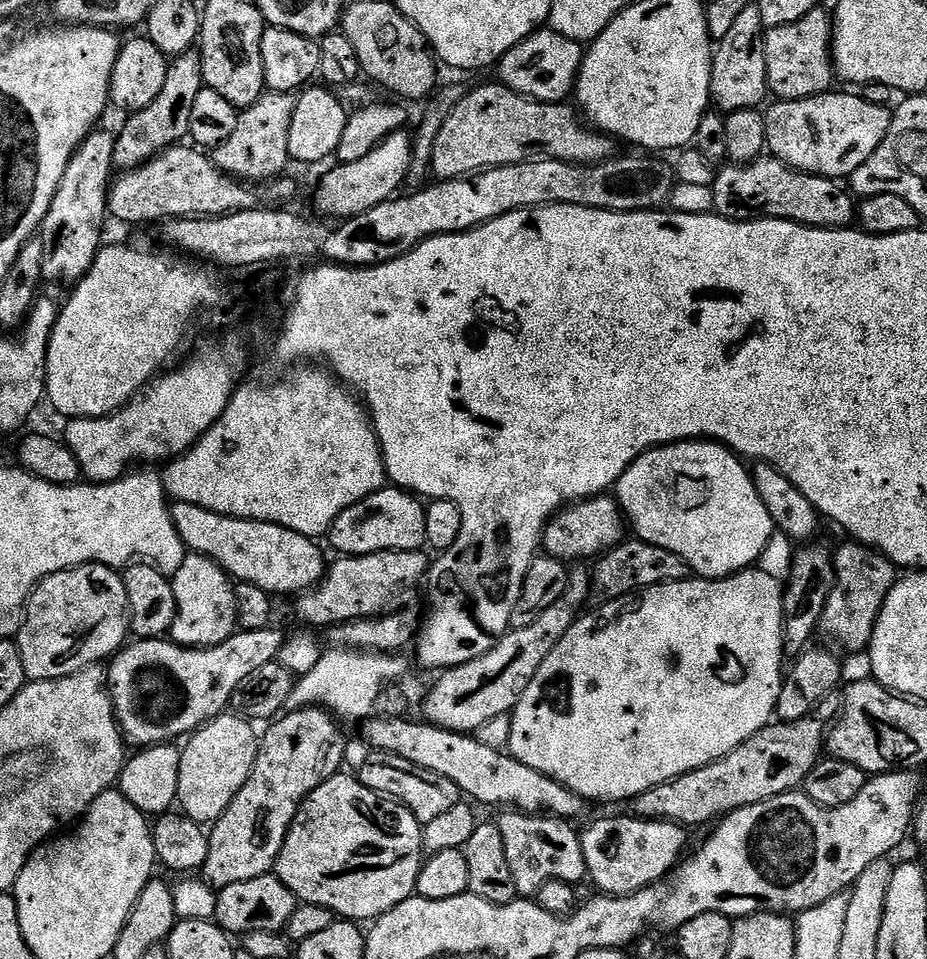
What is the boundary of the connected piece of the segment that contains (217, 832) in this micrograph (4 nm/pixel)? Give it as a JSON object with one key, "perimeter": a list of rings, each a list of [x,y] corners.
{"perimeter":[[[320,706],[303,708],[300,712],[292,713],[289,716],[280,716],[273,719],[267,725],[268,728],[258,740],[258,751],[256,753],[256,761],[254,762],[254,770],[250,774],[250,778],[246,782],[246,786],[242,786],[242,790],[238,790],[238,794],[234,798],[234,802],[230,802],[230,806],[223,812],[220,819],[211,825],[210,835],[208,837],[208,853],[206,854],[206,862],[202,869],[202,876],[207,883],[211,884],[213,889],[219,890],[226,886],[234,886],[234,882],[250,882],[250,878],[258,878],[259,876],[269,875],[276,867],[276,859],[282,850],[282,842],[286,838],[286,834],[290,830],[290,826],[294,822],[296,812],[300,808],[300,803],[314,791],[318,786],[322,786],[322,782],[326,782],[331,776],[337,775],[341,771],[344,763],[343,752],[346,743],[346,736],[340,733],[340,728],[335,724],[333,713],[325,710]]]}

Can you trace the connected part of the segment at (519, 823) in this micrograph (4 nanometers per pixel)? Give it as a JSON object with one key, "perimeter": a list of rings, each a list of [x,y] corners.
{"perimeter":[[[504,810],[499,815],[494,822],[502,834],[506,863],[510,865],[510,874],[514,874],[514,886],[521,897],[535,897],[538,889],[551,880],[561,880],[576,886],[580,879],[588,876],[586,858],[580,845],[580,832],[572,829],[573,825],[569,821],[541,818],[536,814],[515,810]]]}

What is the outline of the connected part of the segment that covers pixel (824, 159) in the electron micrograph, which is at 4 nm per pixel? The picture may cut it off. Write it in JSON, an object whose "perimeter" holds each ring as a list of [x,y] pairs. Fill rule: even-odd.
{"perimeter":[[[829,90],[821,96],[811,96],[805,100],[782,100],[773,103],[773,108],[764,112],[767,151],[797,172],[810,172],[813,176],[829,178],[852,177],[854,170],[865,164],[874,154],[874,150],[878,150],[878,146],[882,146],[882,138],[886,138],[890,130],[892,112],[883,104],[866,102],[859,94],[847,96],[844,92],[836,91]]]}

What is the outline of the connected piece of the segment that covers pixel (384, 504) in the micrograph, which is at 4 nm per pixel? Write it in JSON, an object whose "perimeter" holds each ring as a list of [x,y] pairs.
{"perimeter":[[[385,486],[362,498],[362,502],[342,510],[342,514],[338,514],[338,518],[332,524],[326,540],[327,543],[332,543],[334,551],[340,552],[336,554],[341,557],[398,550],[419,552],[428,543],[424,509],[425,505],[413,493],[395,486]]]}

